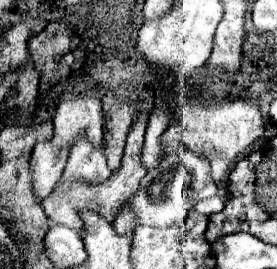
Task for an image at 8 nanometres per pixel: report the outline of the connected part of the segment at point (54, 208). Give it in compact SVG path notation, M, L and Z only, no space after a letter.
M142 112L142 114L138 116L136 124L134 124L134 126L130 128L130 132L128 132L128 138L126 138L120 170L118 170L118 172L114 172L114 174L112 174L106 182L102 182L100 186L98 186L98 184L80 182L80 180L66 180L66 182L62 182L62 184L42 202L42 208L44 208L46 216L48 216L52 222L60 222L60 224L70 226L70 228L74 228L74 230L78 230L78 232L82 230L82 220L80 220L80 216L78 216L78 208L90 208L90 210L94 210L94 212L100 212L100 216L104 216L108 222L112 222L114 216L116 216L116 212L118 212L118 208L122 206L122 202L136 194L140 180L146 176L146 168L142 166L142 160L140 160L146 124L148 124L148 112Z

